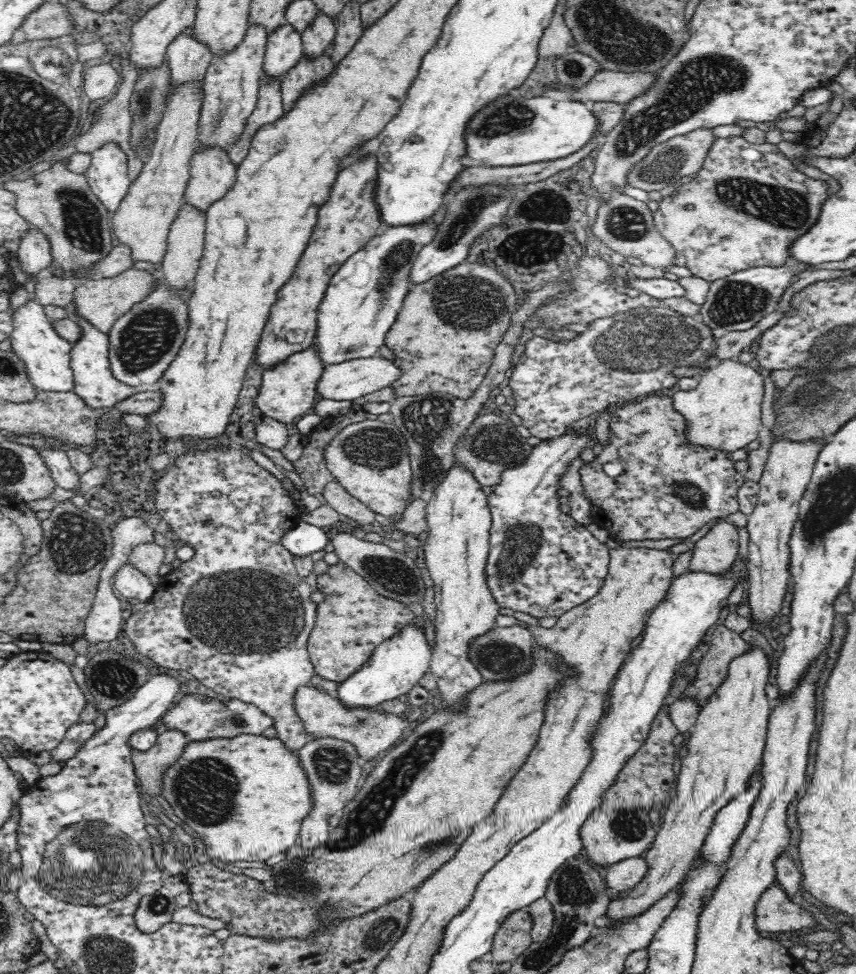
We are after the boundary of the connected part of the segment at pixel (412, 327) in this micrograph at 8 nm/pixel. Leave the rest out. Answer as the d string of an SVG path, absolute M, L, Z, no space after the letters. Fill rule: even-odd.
M458 264L426 282L412 286L384 345L394 352L400 376L390 384L396 397L444 393L470 398L494 360L496 347L511 327L518 296L494 268Z

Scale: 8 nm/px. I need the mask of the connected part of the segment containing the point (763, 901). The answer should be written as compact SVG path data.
M770 886L760 894L754 914L756 926L766 932L790 932L812 928L816 922L810 910L795 904L780 886Z

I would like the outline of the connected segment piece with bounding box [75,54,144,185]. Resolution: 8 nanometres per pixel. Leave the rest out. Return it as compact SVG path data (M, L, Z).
M122 54L120 55L122 57L120 58L120 86L116 88L114 97L101 107L102 118L100 118L86 134L75 139L75 148L78 149L79 153L90 153L94 152L94 150L96 150L98 146L104 144L104 142L117 142L128 157L128 179L130 180L131 185L140 175L144 164L142 159L139 156L136 156L135 152L130 149L132 113L130 113L128 102L130 102L130 94L132 94L132 90L134 90L134 82L136 82L138 73L136 66L130 61L130 58L125 58Z

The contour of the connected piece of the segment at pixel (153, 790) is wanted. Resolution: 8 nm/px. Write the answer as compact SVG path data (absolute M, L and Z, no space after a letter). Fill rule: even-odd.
M168 728L157 738L156 744L142 754L132 746L130 752L140 786L146 794L159 797L162 774L166 772L166 766L172 766L178 760L189 741L181 730L175 728Z

